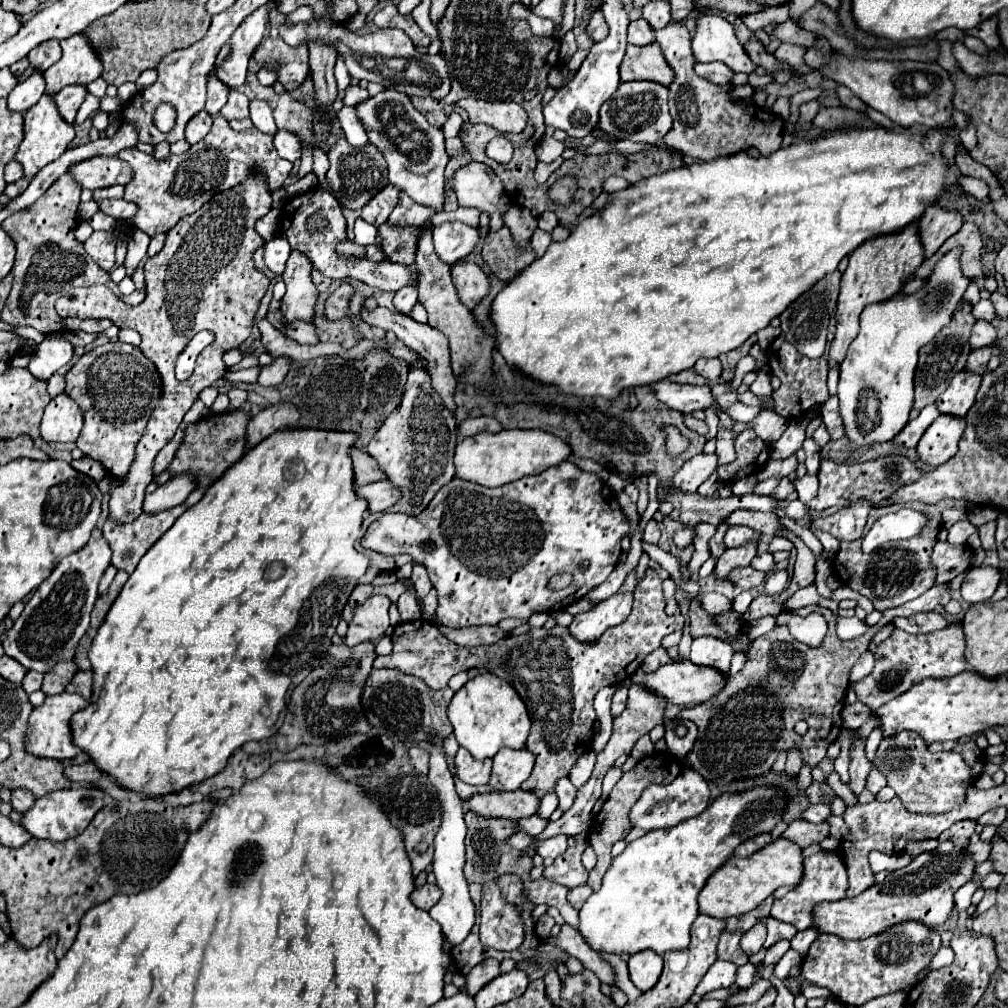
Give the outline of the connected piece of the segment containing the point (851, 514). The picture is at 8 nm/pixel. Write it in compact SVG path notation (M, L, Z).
M855 504L847 510L839 510L829 518L817 518L811 522L811 528L817 532L827 532L837 540L859 540L865 534L865 522L871 506Z

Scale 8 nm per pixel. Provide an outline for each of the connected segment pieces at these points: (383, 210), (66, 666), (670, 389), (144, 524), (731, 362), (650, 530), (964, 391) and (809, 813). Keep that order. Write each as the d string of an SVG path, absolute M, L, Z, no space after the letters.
M385 186L385 190L381 190L379 194L375 194L361 210L361 218L367 220L373 226L381 226L383 222L387 222L389 214L393 212L395 204L399 198L399 190L395 186Z
M59 662L57 666L53 666L51 670L45 672L43 678L43 686L41 690L51 696L51 694L61 694L65 690L65 686L73 680L73 674L77 674L79 668L75 662Z
M661 380L651 384L651 388L655 390L661 402L679 412L705 410L713 402L717 402L717 396L711 392L709 386L689 386L689 384L673 384L669 380Z
M181 504L153 516L141 514L139 520L135 520L133 524L125 524L119 528L117 528L117 522L109 518L103 526L103 534L107 538L107 544L113 550L111 564L117 570L125 570L127 574L133 574L141 556L173 526L173 522L183 512L185 512L185 506Z
M753 334L753 336L751 336L749 340L745 340L737 350L727 352L727 354L721 354L721 356L719 356L719 360L723 362L723 374L721 374L721 380L723 380L723 382L729 382L729 380L733 378L737 362L739 362L743 356L747 356L747 354L749 354L749 350L751 350L751 346L753 346L755 342L757 342L757 336Z
M649 520L649 524L645 526L645 532L643 532L643 540L651 542L651 544L657 544L657 540L659 540L659 524L657 524L657 520Z
M967 370L955 374L947 390L939 396L935 402L939 412L953 414L953 416L965 416L967 410L973 406L977 390L981 386L983 374L967 374Z
M813 804L803 812L803 818L809 822L827 822L827 818L831 816L831 806L829 804Z

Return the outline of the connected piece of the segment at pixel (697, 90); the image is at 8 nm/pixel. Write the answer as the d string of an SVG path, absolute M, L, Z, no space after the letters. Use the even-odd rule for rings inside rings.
M669 22L665 28L655 32L655 38L675 74L673 82L669 84L673 126L663 138L667 146L673 146L683 154L699 160L715 160L721 156L745 152L747 148L757 148L763 156L769 156L781 148L783 120L779 116L773 112L763 112L759 106L743 106L739 100L729 98L727 92L731 86L717 86L695 74L691 36L685 26L679 22Z

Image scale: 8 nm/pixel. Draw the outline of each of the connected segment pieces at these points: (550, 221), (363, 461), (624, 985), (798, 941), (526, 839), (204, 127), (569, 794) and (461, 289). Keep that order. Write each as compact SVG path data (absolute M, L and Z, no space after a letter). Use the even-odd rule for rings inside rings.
M546 211L538 219L538 227L547 232L559 225L558 220L553 212Z
M353 448L351 458L353 458L353 472L355 472L355 484L357 486L385 480L383 470L377 466L375 458L371 454L367 454L365 448Z
M599 954L605 962L611 964L613 968L613 976L615 976L615 984L627 994L629 1002L635 1002L643 992L637 990L637 986L633 986L631 978L629 978L629 970L627 970L627 962L623 962L621 958L617 958L617 954Z
M813 927L798 932L790 941L790 947L796 950L802 957L805 957L805 954L808 951L808 946L810 946L818 936L818 930Z
M515 832L515 834L511 834L511 836L507 838L507 844L513 846L513 848L523 850L523 848L527 848L529 844L533 844L533 838L531 838L529 834L525 834L525 832Z
M201 110L199 114L195 114L195 116L193 116L193 118L187 122L185 140L187 140L189 144L195 144L195 142L203 140L203 138L205 138L205 134L209 132L211 124L213 124L213 116L211 116L209 112Z
M559 778L557 786L555 786L555 794L559 798L559 808L565 812L567 808L571 808L573 798L577 794L577 788L569 782L569 778Z
M457 260L457 264L451 266L451 278L457 290L457 296L467 308L475 308L477 302L489 292L489 280L485 272L471 262Z

